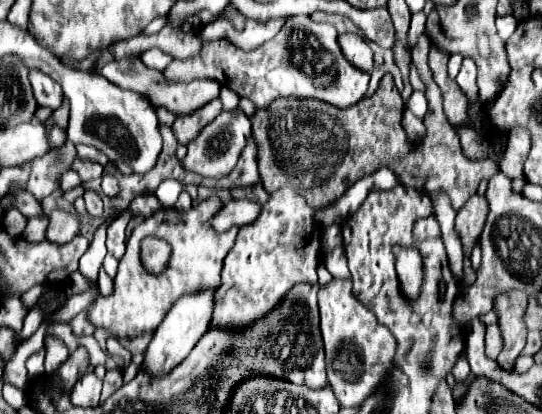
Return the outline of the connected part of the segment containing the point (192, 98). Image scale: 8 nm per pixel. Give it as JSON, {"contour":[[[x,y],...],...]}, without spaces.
{"contour":[[[127,57],[119,61],[111,61],[101,69],[101,75],[105,75],[107,81],[121,89],[131,89],[131,91],[149,91],[149,103],[155,107],[165,107],[177,115],[187,115],[187,111],[197,111],[197,107],[203,107],[205,103],[213,101],[219,97],[221,85],[217,81],[191,81],[191,83],[181,83],[181,81],[169,81],[161,71],[147,69],[139,57]]]}

